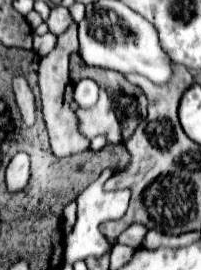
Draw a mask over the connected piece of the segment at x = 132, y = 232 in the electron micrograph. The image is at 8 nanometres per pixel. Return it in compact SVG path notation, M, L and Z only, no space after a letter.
M136 223L136 225L130 225L130 227L118 237L118 241L124 243L124 245L130 245L130 247L140 247L146 233L148 233L148 229L146 229L144 225Z

